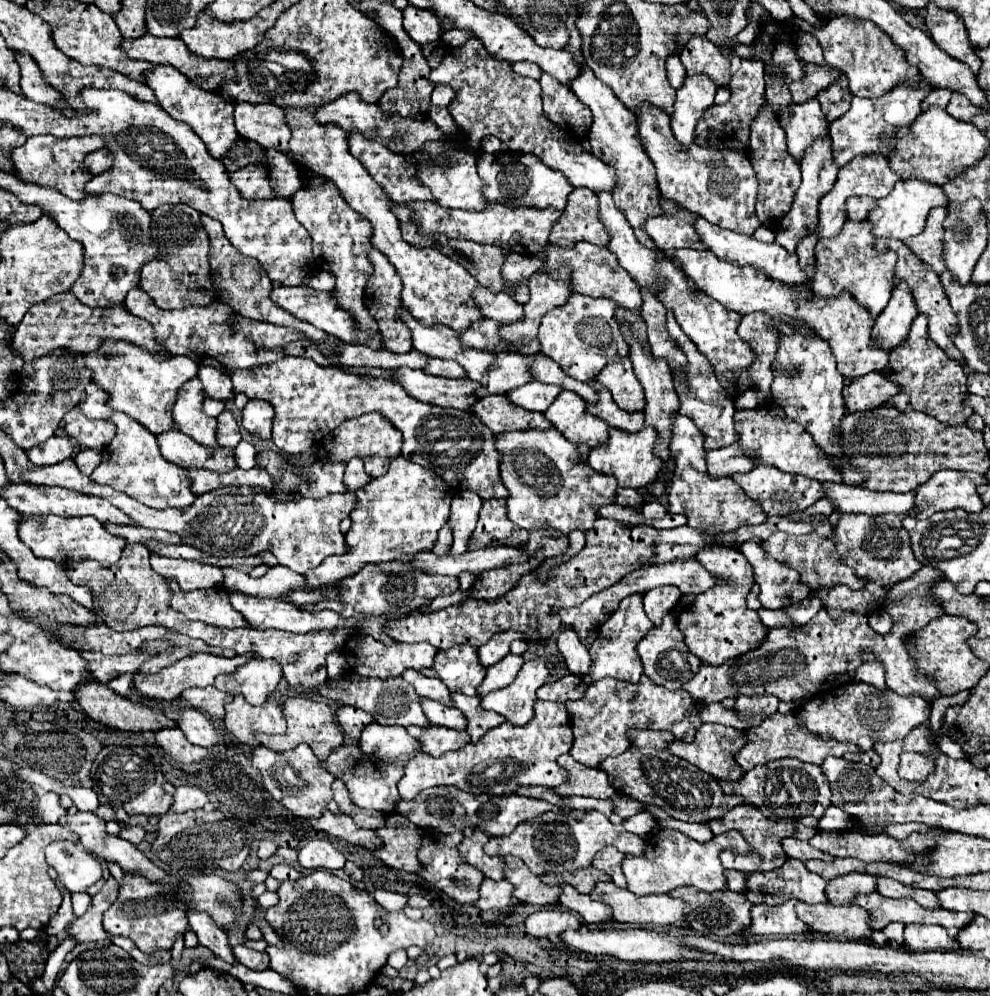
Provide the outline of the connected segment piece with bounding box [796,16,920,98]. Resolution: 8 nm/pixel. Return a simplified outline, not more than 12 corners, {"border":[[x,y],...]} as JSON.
{"border":[[840,16],[818,36],[854,96],[876,98],[920,72],[870,20]]}

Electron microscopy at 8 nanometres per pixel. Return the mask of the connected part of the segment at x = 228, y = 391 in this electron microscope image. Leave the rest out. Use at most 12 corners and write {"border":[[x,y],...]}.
{"border":[[200,366],[206,396],[232,400],[228,372]]}

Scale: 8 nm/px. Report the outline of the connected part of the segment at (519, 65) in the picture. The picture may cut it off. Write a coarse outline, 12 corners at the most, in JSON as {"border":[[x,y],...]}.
{"border":[[516,62],[512,70],[520,76],[539,80],[542,70],[532,62]]}

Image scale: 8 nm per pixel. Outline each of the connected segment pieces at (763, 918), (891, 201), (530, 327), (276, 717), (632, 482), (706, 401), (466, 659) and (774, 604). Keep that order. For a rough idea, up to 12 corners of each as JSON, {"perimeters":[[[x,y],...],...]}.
{"perimeters":[[[796,900],[752,906],[756,936],[792,936],[810,930],[794,912]],[[904,180],[868,220],[876,238],[918,236],[948,206],[940,186]],[[570,268],[530,276],[524,322],[502,326],[514,344],[538,334],[542,316],[568,302]],[[242,694],[226,704],[224,724],[242,744],[256,732],[286,732],[282,704],[252,706]],[[610,428],[608,442],[588,464],[614,476],[618,486],[652,484],[660,460],[656,432],[634,436]],[[668,310],[668,332],[688,358],[674,378],[680,412],[706,450],[734,444],[734,400]],[[476,648],[438,650],[422,674],[476,696],[486,668]],[[762,540],[740,550],[754,568],[764,608],[786,608],[810,596],[794,568],[762,550]]]}

